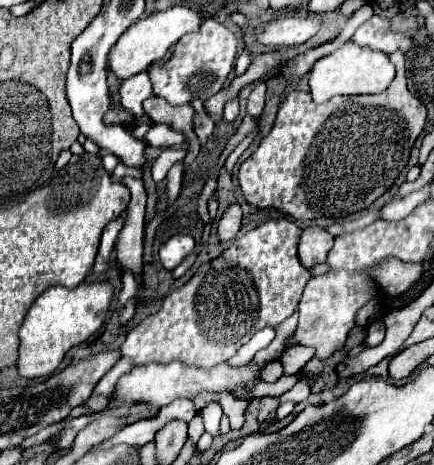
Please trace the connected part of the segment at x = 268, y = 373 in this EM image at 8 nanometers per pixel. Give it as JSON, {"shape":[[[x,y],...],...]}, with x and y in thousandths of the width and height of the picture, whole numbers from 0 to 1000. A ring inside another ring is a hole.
{"shape":[[[634,774],[608,789],[601,802],[601,815],[620,824],[631,824],[652,806],[654,798],[647,778]]]}

